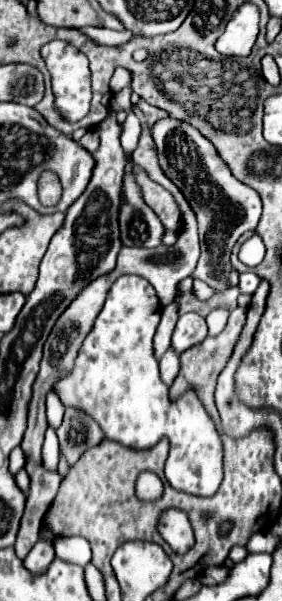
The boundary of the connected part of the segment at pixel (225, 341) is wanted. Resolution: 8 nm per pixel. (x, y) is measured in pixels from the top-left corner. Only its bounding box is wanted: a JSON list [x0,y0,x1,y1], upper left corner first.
[170,307,247,426]

